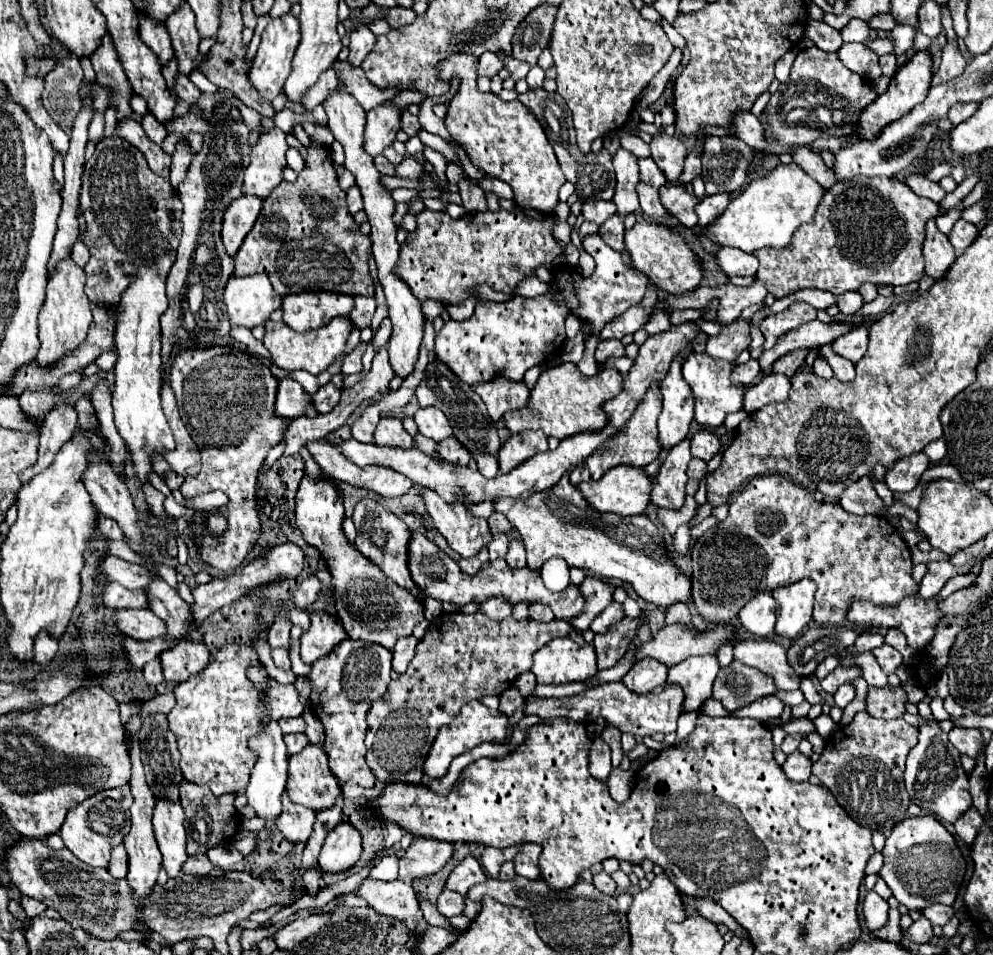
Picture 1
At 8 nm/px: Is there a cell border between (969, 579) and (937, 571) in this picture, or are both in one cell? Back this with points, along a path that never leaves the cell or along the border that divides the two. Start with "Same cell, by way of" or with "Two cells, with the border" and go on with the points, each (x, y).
Two cells, with the border (936, 597), (950, 578), (955, 577), (957, 575), (967, 575), (969, 573)

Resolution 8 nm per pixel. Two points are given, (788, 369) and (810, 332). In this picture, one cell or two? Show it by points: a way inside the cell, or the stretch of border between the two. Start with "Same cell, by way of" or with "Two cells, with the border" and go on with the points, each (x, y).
Two cells, with the border (771, 373), (772, 366), (778, 358), (796, 350), (809, 349)

